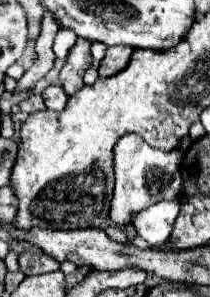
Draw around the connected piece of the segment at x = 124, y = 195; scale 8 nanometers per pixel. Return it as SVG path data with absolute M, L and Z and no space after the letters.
M124 134L116 148L114 148L114 172L116 172L116 186L112 196L110 220L114 226L130 226L132 218L142 210L150 208L162 200L180 200L180 162L184 160L184 150L160 152L154 150L140 138L138 134Z

